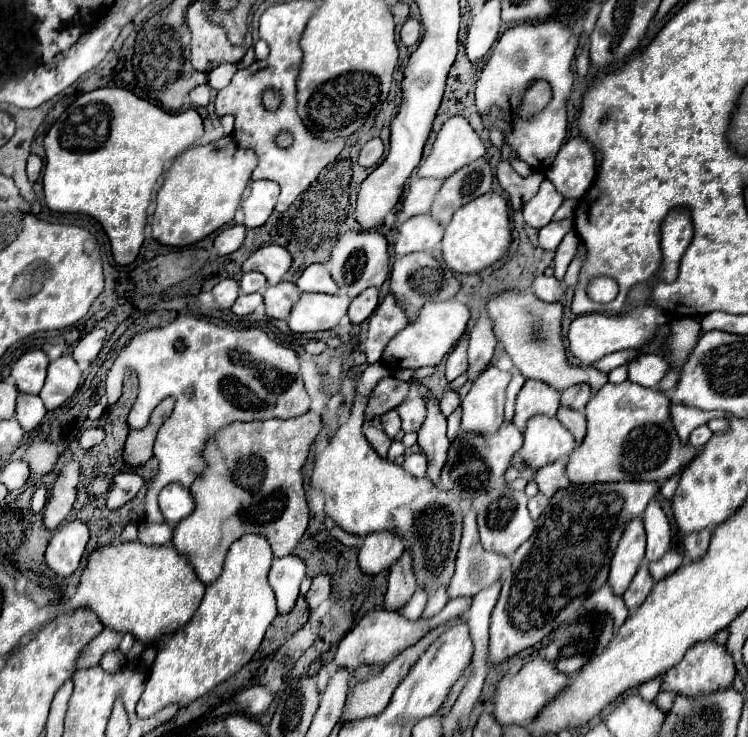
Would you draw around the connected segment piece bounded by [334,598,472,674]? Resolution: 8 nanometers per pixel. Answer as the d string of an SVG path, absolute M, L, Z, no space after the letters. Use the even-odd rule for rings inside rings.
M456 598L456 600L448 600L448 604L442 608L442 612L432 618L432 620L404 620L404 616L396 614L396 612L388 612L388 610L374 610L368 612L362 620L356 622L356 626L344 636L344 640L338 644L336 648L336 656L334 656L334 664L338 668L346 668L350 674L368 664L368 666L386 666L394 656L398 656L400 652L404 652L406 648L410 648L412 644L416 644L420 638L424 638L432 628L438 628L444 622L456 620L460 616L464 616L468 612L468 608L472 606L472 600L464 600L464 598Z

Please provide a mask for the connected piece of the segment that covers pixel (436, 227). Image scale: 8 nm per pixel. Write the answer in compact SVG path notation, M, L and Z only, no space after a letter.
M412 216L402 224L394 252L408 254L418 250L430 250L440 244L444 226L432 220L432 216Z

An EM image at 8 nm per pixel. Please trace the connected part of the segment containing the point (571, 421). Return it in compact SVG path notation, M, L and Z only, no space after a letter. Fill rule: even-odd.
M560 406L556 418L574 434L576 442L580 444L582 438L584 438L584 434L586 434L586 418L584 418L584 412L574 412L572 408Z

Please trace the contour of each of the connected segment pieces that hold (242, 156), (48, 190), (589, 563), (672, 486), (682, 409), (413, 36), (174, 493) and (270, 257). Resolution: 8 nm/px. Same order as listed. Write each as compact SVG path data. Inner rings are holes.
M232 136L186 150L164 174L164 184L156 194L152 236L160 244L182 248L222 228L234 218L254 168L256 154L248 148L240 148Z
M98 88L82 94L72 102L44 138L46 166L44 166L44 196L54 212L78 212L96 218L112 244L116 264L128 266L136 260L144 242L146 208L152 200L152 188L162 174L164 162L176 158L182 150L194 144L204 134L200 114L194 108L184 112L168 112L154 106L124 88Z
M608 482L608 484L570 484L558 490L542 516L536 522L534 534L516 550L510 574L502 584L498 604L492 612L490 640L488 640L488 664L502 664L514 654L538 644L544 636L558 630L560 624L568 622L578 614L584 600L602 588L608 580L610 560L622 538L626 524L632 518L644 514L644 508L660 490L658 482Z
M674 474L672 478L668 478L668 480L662 484L662 490L660 490L660 494L662 494L666 500L672 500L672 496L674 496L674 490L676 490L676 486L678 486L678 480L680 480L680 474Z
M672 404L672 408L670 408L674 428L680 434L682 442L686 442L690 432L694 428L698 428L700 424L706 424L708 420L713 418L726 418L727 415L728 413L723 411L698 410L698 408L690 408L690 406L684 406L684 404Z
M408 18L406 24L404 24L402 30L400 30L400 40L402 40L406 46L412 46L412 44L416 44L416 42L420 40L420 32L422 32L420 22L414 20L414 18Z
M168 484L166 488L162 488L158 500L160 500L160 510L164 514L164 520L170 524L178 524L196 506L190 488L182 484Z
M262 246L260 250L256 250L242 266L244 272L248 270L258 270L266 276L268 284L278 284L282 282L284 274L290 270L292 266L292 256L286 248L282 246Z

